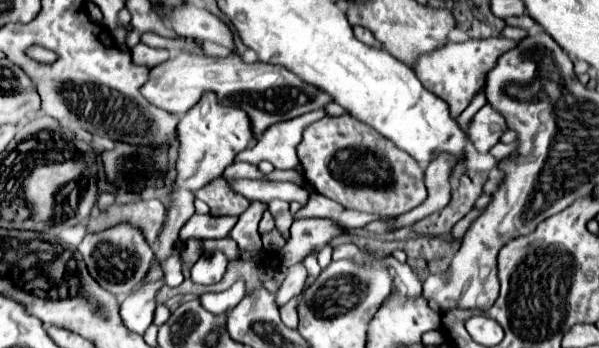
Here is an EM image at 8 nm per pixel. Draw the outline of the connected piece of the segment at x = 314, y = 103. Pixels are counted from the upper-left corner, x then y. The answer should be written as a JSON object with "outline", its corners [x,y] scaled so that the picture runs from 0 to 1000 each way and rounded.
{"outline":[[[297,152],[287,158],[277,181],[257,193],[247,216],[244,244],[234,250],[234,267],[280,325],[307,330],[317,307],[324,307],[337,273],[337,261],[357,261],[371,302],[401,307],[421,342],[421,382],[431,399],[451,359],[491,342],[514,319],[541,307],[551,279],[531,261],[521,244],[504,239],[491,210],[467,187],[447,181],[404,181],[394,152],[381,164],[344,164],[331,152]]]}

